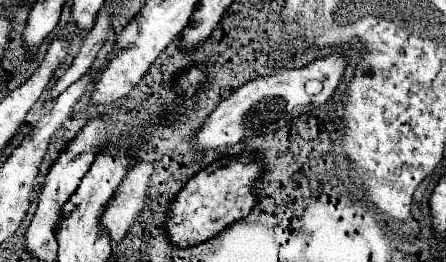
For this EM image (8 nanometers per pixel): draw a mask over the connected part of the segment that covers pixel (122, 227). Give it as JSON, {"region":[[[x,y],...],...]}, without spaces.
{"region":[[[138,161],[136,167],[130,169],[128,179],[124,179],[114,199],[108,203],[102,223],[108,229],[114,243],[124,239],[124,235],[132,229],[132,223],[136,223],[136,215],[144,209],[152,171],[154,163]]]}

